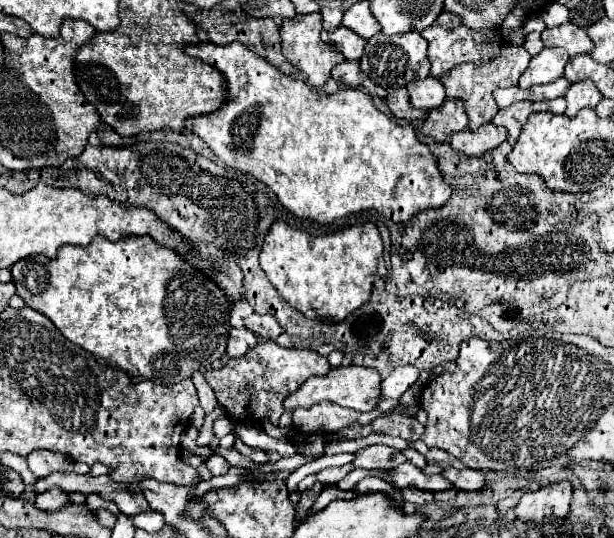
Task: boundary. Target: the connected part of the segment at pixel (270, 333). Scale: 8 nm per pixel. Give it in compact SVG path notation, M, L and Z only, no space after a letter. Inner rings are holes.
M249 315L245 319L247 329L251 329L253 333L259 333L259 337L263 339L277 339L283 333L283 327L271 317L271 315Z

